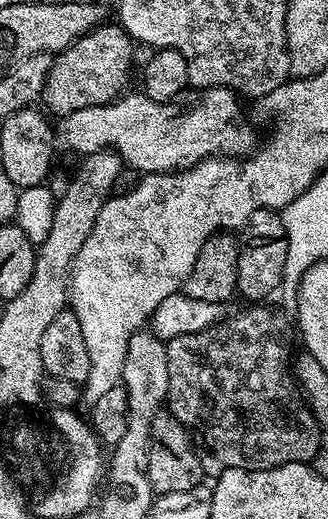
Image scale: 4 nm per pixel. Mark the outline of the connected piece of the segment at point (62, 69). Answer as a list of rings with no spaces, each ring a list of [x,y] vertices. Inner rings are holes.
[[[120,24],[109,25],[96,26],[90,34],[76,38],[67,49],[60,51],[50,61],[47,80],[41,93],[46,106],[44,109],[50,115],[60,116],[79,112],[79,108],[105,106],[126,89],[125,80],[129,76],[135,43]]]

